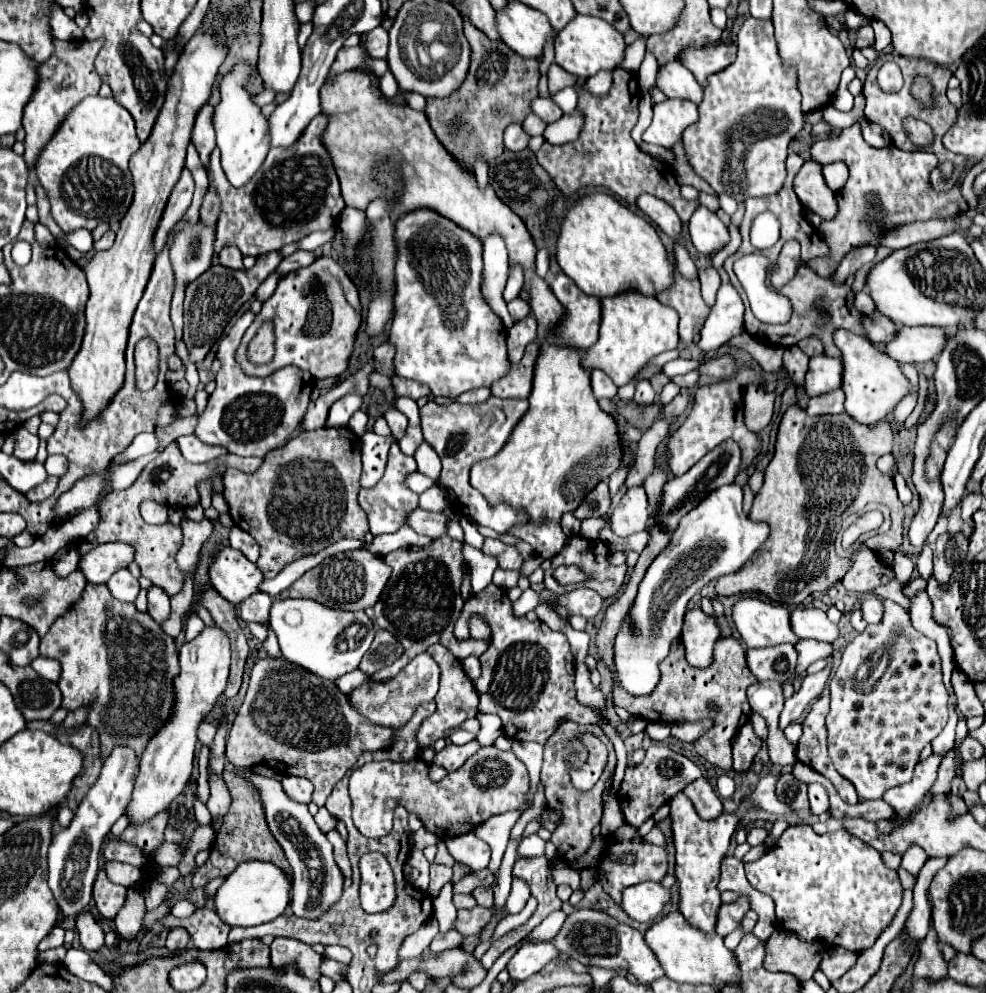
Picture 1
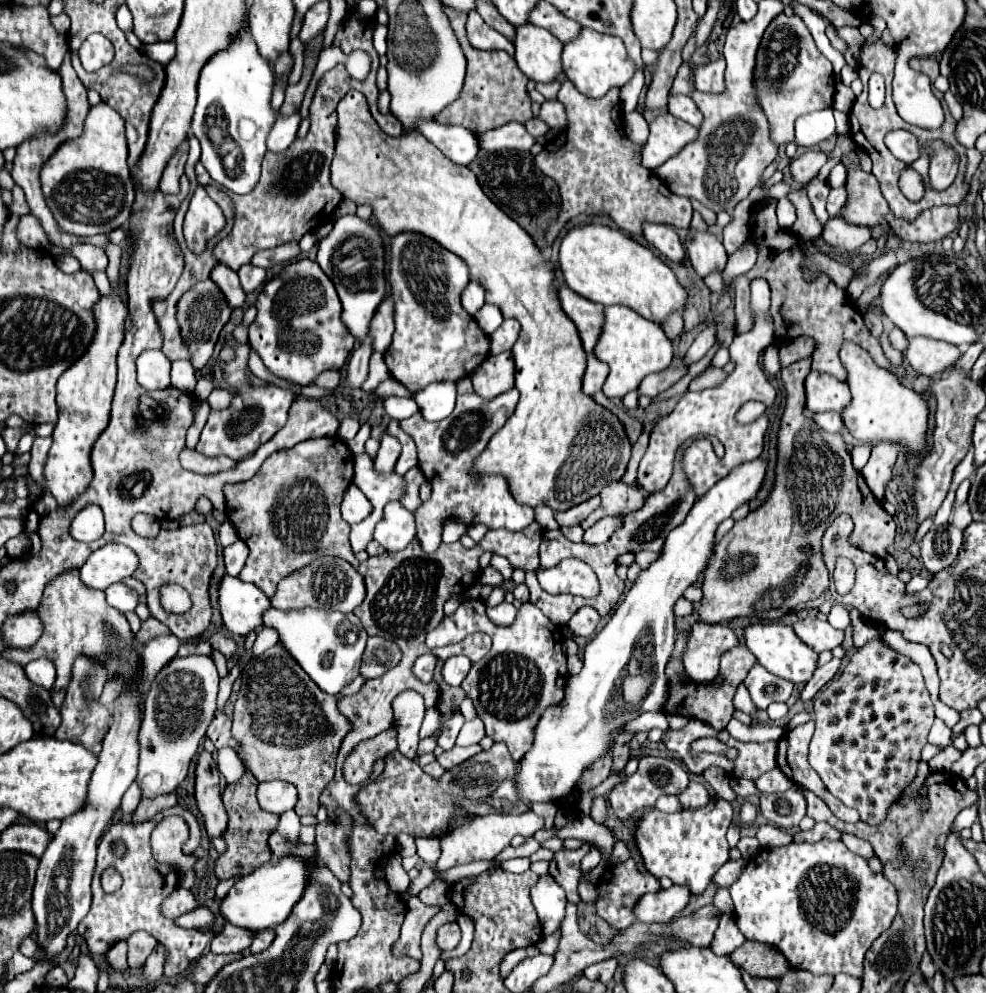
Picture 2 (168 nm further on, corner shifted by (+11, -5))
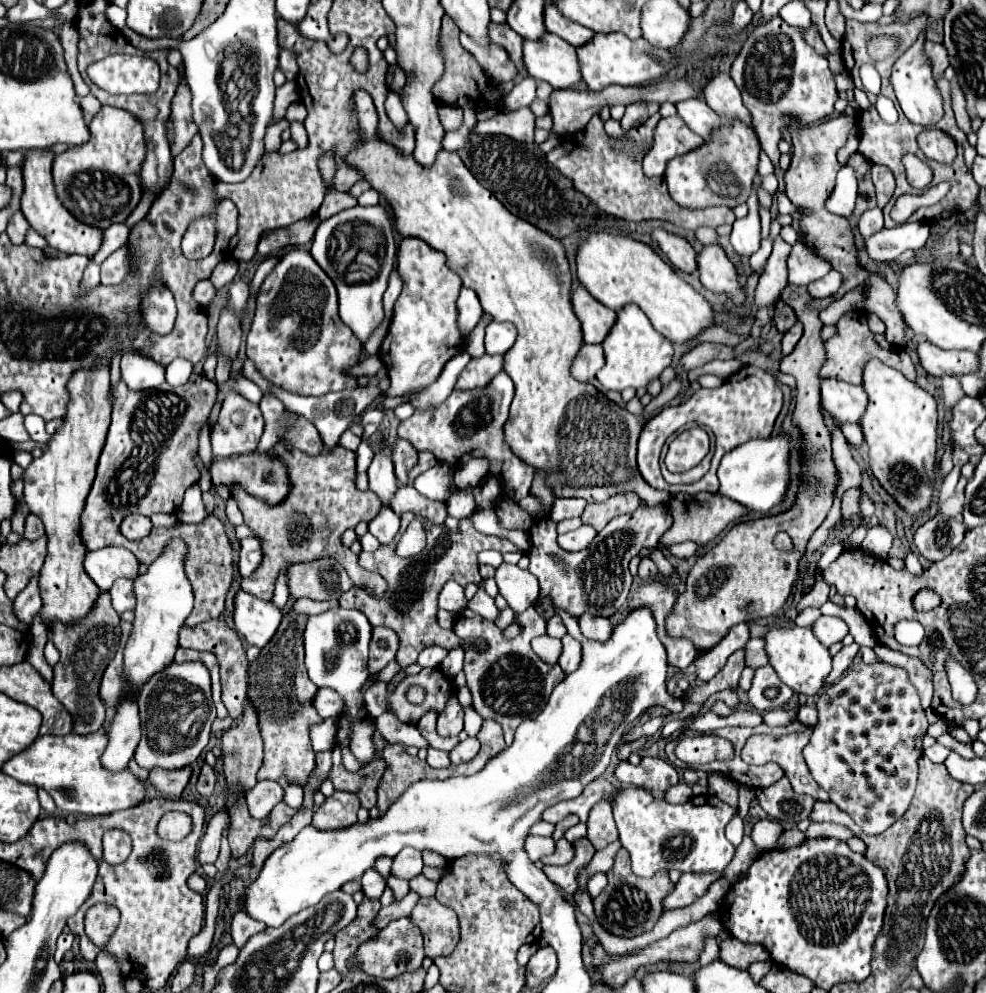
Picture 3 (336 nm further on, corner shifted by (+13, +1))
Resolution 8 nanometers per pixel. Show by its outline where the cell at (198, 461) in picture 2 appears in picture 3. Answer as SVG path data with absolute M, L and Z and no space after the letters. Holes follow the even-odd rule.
M249 453L249 455L231 457L231 459L213 459L209 465L209 473L211 473L213 483L225 483L229 489L233 489L233 485L237 483L247 493L259 499L265 499L269 503L279 503L289 493L289 479L287 479L285 467L281 465L279 459L271 459L265 453Z

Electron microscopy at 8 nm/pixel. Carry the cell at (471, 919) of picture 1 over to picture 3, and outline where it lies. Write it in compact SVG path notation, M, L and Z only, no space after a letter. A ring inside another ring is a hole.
M421 897L411 913L411 919L421 927L425 955L439 957L453 953L459 943L459 919L455 917L455 911L441 905L435 897Z

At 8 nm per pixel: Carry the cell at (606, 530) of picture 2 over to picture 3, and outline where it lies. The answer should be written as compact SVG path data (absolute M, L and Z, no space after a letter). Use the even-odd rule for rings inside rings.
M581 525L579 529L575 529L571 533L559 535L557 541L567 551L581 551L581 549L585 549L593 541L595 535L597 535L597 531L591 529L591 525Z

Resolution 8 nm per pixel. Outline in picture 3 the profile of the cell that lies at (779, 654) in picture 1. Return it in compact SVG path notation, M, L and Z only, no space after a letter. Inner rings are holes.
M771 665L759 667L755 671L751 689L749 689L749 703L759 711L769 711L775 707L785 705L791 699L791 689L779 681Z

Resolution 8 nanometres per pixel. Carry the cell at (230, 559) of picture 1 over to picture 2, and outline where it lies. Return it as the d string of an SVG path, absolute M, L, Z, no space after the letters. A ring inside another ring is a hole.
M225 575L219 587L219 609L225 627L235 635L249 635L263 627L263 615L271 609L271 601L251 583Z

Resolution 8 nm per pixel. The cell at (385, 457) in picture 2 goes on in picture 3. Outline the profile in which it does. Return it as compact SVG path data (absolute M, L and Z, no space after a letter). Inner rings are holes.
M377 453L367 469L369 487L379 495L383 503L391 501L391 495L397 491L397 477L393 473L393 461L389 453Z

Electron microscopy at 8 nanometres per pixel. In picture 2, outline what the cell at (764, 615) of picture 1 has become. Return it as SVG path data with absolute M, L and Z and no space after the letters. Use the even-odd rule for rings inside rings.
M757 623L745 629L745 639L747 639L747 647L749 651L757 657L757 661L773 675L791 681L793 685L803 687L805 683L809 683L809 679L813 677L815 669L817 669L817 659L819 655L807 647L793 631L793 627L789 625L781 625L781 623Z

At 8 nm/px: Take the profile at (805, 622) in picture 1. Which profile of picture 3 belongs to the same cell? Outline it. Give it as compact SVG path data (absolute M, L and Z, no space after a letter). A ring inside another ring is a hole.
M821 615L821 617L811 625L811 629L813 629L815 637L819 639L819 643L825 645L825 647L829 647L829 645L833 645L833 643L839 643L839 641L849 633L845 621L837 619L837 617L825 617L825 615Z

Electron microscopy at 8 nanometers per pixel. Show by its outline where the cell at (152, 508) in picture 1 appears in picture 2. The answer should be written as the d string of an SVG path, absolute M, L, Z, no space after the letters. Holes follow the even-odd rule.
M139 513L139 515L133 517L131 527L133 527L133 531L135 531L137 535L141 535L141 537L155 537L155 535L161 531L159 521L157 521L155 517L143 515L143 513Z

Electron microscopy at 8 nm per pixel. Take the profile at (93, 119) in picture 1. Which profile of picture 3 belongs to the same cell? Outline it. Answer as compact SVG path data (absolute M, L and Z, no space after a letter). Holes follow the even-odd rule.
M103 105L99 109L99 113L89 123L89 129L91 129L91 141L77 147L69 147L67 151L55 155L53 183L55 183L59 201L69 209L69 213L77 221L83 221L85 225L91 225L97 229L105 229L113 223L123 223L141 199L139 171L145 157L145 139L143 139L141 123L131 113L117 107L109 107L109 105Z

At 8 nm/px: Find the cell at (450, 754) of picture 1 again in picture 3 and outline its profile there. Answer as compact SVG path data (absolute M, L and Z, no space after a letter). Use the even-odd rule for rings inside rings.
M467 737L455 749L449 751L449 759L451 759L453 765L457 765L457 763L463 763L463 761L471 761L477 753L479 753L479 741Z

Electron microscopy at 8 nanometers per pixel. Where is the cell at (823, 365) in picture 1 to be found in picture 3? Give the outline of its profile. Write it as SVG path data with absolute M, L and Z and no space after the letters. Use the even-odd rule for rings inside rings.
M821 379L821 407L837 423L859 423L867 407L867 395L859 385L843 383L839 379Z

